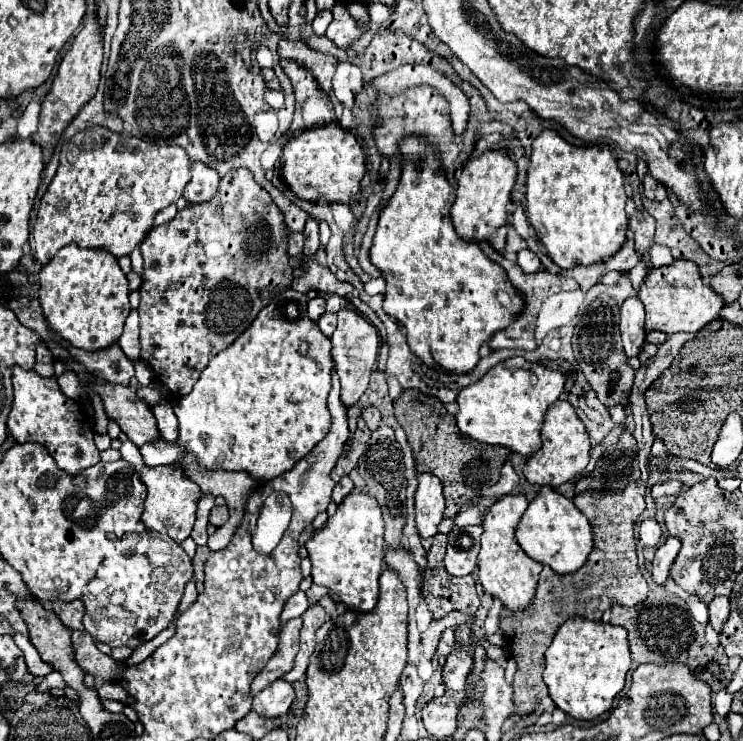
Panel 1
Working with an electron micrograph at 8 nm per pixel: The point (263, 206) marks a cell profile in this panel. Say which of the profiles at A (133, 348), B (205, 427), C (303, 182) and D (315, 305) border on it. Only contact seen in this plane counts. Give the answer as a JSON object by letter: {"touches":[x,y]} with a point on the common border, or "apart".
{"A":{"touches":[139,334]},"B":{"touches":[230,344]},"C":"apart","D":"apart"}

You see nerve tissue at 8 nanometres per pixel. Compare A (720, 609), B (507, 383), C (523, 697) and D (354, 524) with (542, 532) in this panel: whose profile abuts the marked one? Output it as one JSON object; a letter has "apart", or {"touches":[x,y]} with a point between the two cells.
{"A":"apart","B":"apart","C":{"touches":[592,543]},"D":"apart"}

